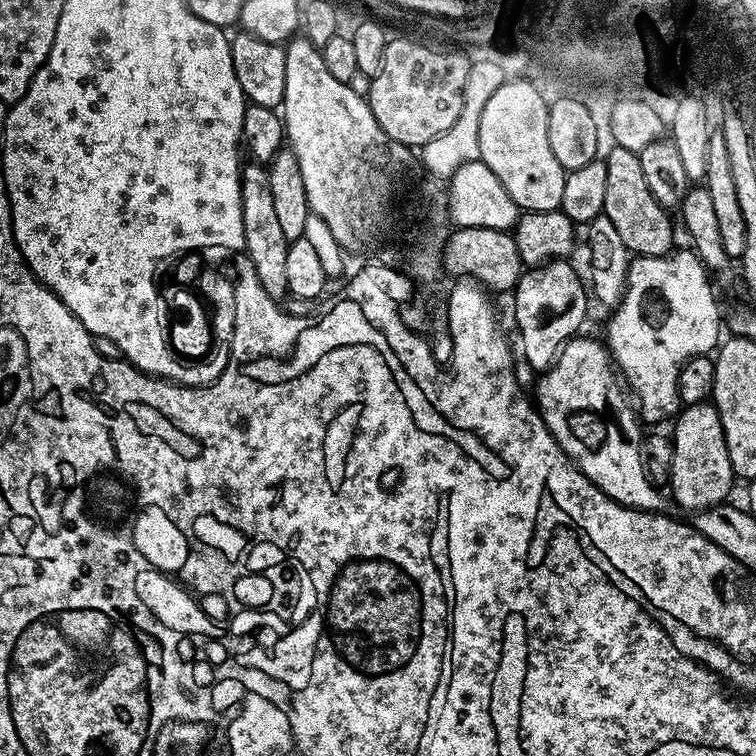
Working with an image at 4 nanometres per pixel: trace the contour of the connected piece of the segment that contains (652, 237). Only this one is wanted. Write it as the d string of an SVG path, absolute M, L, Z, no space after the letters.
M619 146L606 156L606 202L603 213L614 222L619 237L628 251L636 256L666 256L673 251L672 220L669 213L654 198L642 174L642 162L637 153Z

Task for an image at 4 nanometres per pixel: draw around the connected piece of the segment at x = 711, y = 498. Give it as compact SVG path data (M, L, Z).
M705 402L690 404L679 409L675 417L676 429L672 432L672 496L684 508L699 510L712 508L716 504L725 503L729 499L728 491L732 488L734 473L730 454L726 446L726 438L722 430L722 418L718 414L715 404Z

